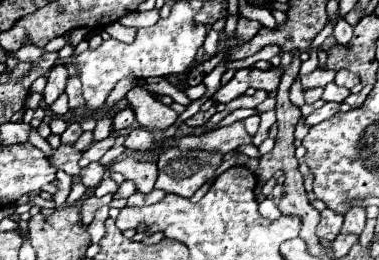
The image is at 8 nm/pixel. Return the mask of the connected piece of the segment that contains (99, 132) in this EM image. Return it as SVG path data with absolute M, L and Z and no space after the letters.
M104 116L97 121L96 127L93 130L92 142L100 141L110 135L112 122L108 116Z

